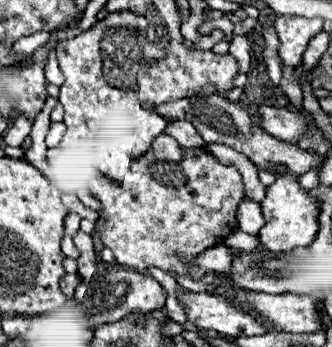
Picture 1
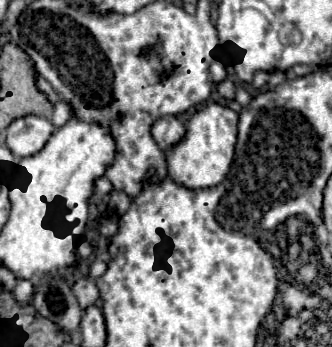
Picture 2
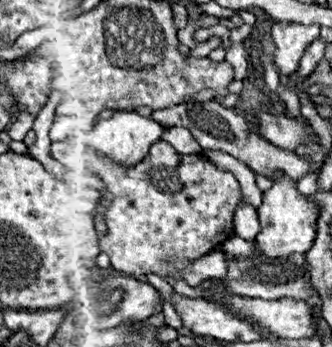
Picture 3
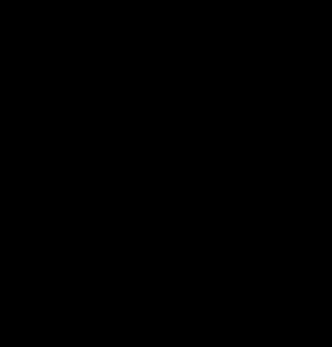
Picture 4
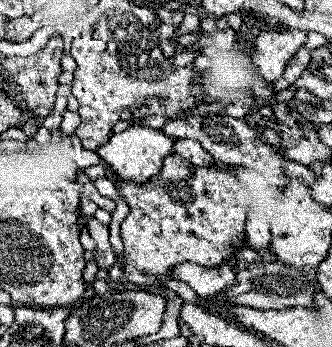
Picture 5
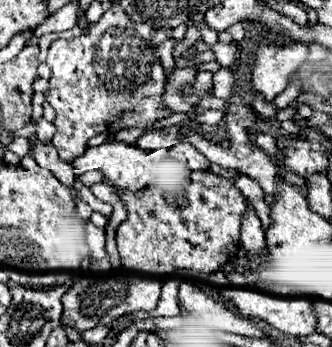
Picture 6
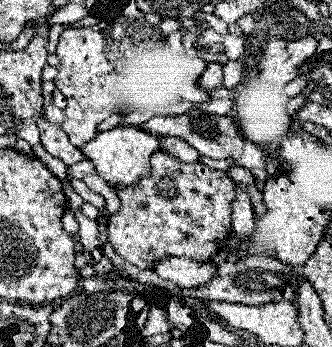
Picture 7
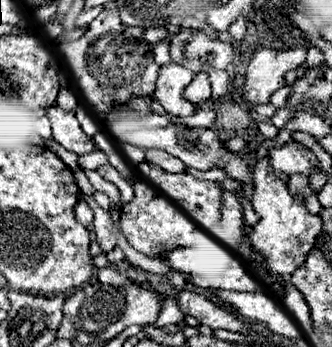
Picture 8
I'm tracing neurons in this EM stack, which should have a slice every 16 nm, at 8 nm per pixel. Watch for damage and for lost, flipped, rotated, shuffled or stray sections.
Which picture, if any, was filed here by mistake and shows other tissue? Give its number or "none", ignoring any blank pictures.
2

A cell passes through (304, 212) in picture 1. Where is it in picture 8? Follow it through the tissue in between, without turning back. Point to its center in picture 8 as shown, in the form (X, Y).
(285, 233)

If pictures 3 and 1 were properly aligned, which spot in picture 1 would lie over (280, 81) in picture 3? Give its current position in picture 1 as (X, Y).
(283, 75)

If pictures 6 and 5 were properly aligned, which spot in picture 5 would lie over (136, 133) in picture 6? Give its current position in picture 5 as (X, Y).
(160, 120)

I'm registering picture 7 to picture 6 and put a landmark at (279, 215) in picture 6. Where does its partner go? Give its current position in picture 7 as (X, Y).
(271, 202)

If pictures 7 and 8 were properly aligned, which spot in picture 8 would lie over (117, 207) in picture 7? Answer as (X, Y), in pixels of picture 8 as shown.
(129, 198)

